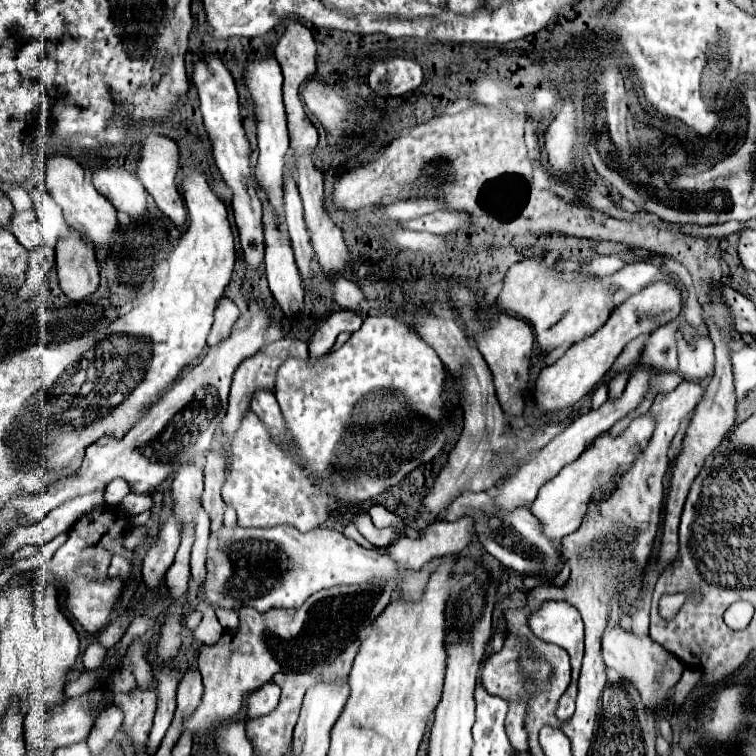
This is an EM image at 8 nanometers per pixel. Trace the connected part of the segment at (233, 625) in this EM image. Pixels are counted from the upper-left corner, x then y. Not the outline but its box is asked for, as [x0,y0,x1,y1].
[215,609,239,629]

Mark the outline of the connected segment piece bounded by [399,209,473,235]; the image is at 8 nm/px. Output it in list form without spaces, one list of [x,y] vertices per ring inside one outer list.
[[[441,209],[441,211],[429,213],[429,215],[411,219],[411,221],[401,221],[399,225],[409,231],[427,231],[433,235],[445,235],[459,227],[467,227],[471,223],[473,223],[473,219],[467,217],[467,213],[455,213],[455,211]]]

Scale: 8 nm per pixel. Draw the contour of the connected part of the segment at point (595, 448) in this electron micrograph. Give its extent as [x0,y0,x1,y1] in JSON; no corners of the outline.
[531,413,655,541]

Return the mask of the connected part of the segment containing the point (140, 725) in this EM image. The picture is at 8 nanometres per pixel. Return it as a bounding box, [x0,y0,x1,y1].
[113,691,157,749]

